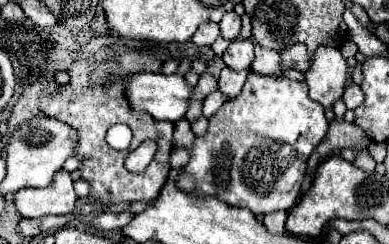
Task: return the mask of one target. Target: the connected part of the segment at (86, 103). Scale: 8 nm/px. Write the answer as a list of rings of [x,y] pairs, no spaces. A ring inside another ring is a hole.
[[[100,35],[100,37],[90,39],[82,47],[82,51],[72,57],[70,83],[56,85],[54,91],[42,93],[38,99],[40,101],[38,107],[46,117],[68,123],[70,127],[74,127],[78,131],[78,145],[74,147],[72,155],[82,159],[80,171],[82,171],[82,179],[90,183],[90,197],[104,205],[152,201],[158,197],[158,193],[170,173],[170,153],[174,149],[174,145],[172,145],[174,123],[156,121],[156,119],[150,119],[150,115],[144,111],[130,111],[130,107],[126,107],[126,97],[122,95],[122,79],[136,71],[160,73],[162,59],[154,53],[140,53],[136,49],[128,49],[116,37]],[[116,123],[126,123],[132,129],[132,135],[134,135],[132,145],[126,151],[114,151],[106,143],[106,131]],[[146,139],[150,139],[158,145],[152,163],[148,165],[148,169],[144,173],[126,171],[126,167],[124,167],[126,155],[132,149],[136,149],[140,143],[144,143]]]

